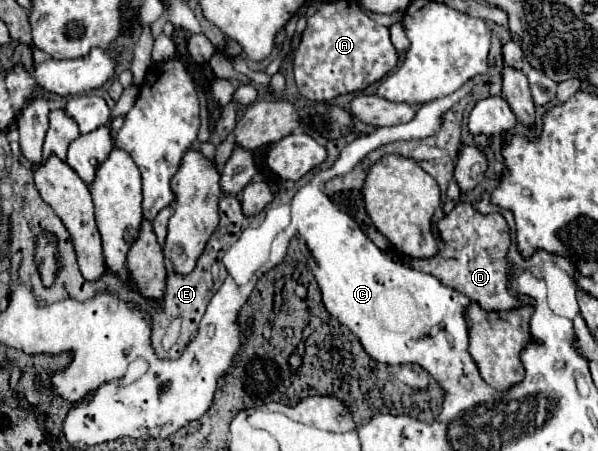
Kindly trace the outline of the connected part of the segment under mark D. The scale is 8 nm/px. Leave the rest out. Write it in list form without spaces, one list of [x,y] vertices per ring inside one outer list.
[[[456,204],[450,214],[438,222],[444,250],[430,260],[410,260],[416,270],[428,272],[442,284],[466,294],[484,310],[512,310],[520,306],[520,298],[508,290],[508,280],[514,276],[506,254],[510,248],[510,228],[502,214],[480,214],[474,204]]]

